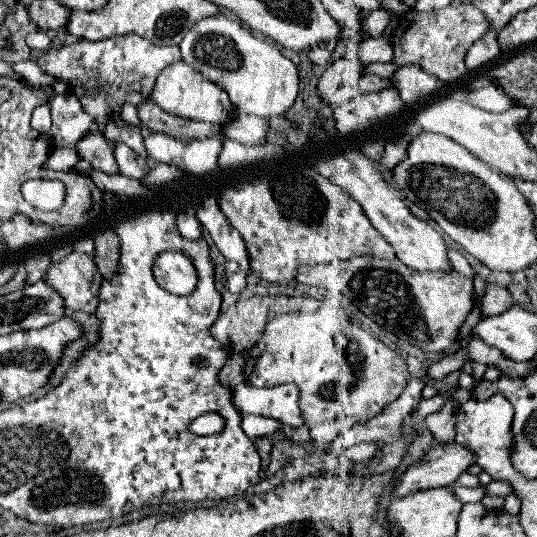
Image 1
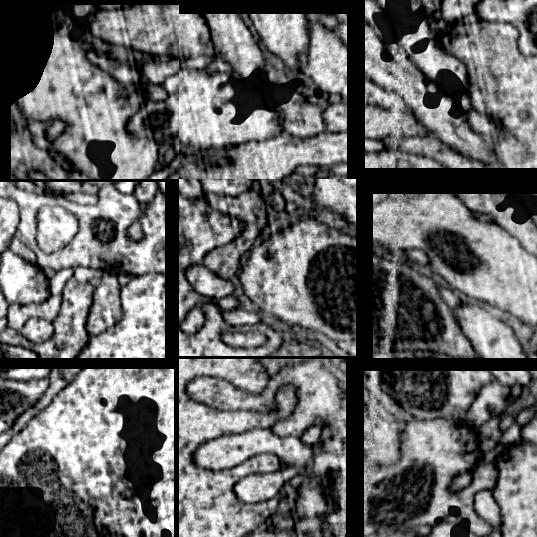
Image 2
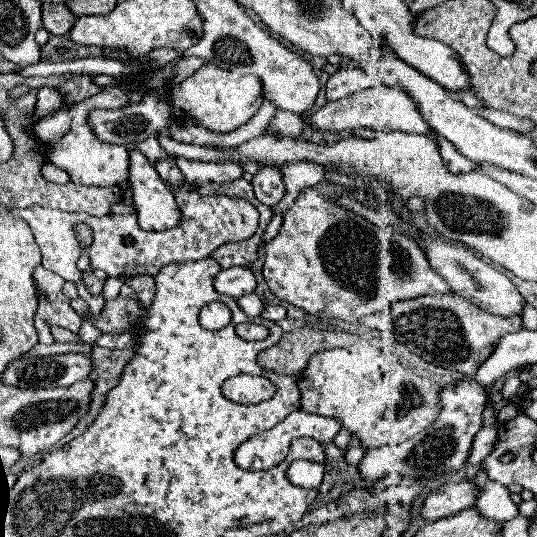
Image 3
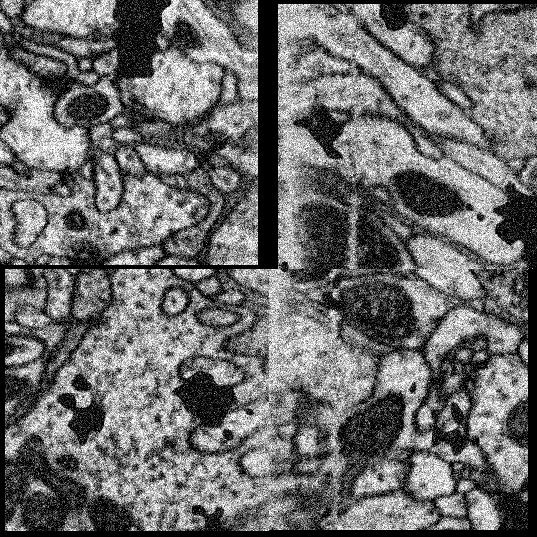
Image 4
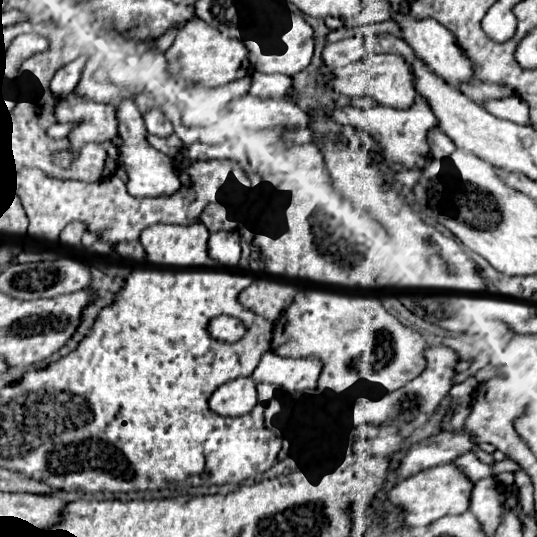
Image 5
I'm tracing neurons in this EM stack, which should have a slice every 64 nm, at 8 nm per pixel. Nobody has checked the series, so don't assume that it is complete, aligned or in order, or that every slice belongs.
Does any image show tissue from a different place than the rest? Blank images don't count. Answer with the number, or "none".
none

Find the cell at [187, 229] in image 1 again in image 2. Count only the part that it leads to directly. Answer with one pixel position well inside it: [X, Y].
[205, 283]

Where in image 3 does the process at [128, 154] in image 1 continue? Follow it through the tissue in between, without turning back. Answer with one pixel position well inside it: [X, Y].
[167, 168]

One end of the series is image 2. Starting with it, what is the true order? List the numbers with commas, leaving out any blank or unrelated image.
2, 4, 3, 5, 1

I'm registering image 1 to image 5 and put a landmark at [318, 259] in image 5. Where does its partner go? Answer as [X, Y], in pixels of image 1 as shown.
[283, 232]

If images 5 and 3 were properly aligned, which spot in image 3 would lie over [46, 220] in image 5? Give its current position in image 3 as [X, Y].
[60, 254]

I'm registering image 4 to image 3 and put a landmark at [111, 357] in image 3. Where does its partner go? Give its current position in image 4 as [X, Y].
[72, 336]

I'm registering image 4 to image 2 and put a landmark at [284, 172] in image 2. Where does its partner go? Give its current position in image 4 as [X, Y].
[246, 135]

